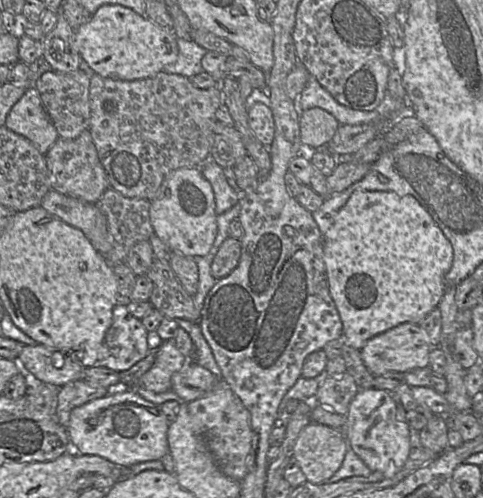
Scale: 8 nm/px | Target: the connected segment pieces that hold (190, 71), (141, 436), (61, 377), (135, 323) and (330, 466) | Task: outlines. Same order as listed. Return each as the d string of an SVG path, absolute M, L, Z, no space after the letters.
M177 38L178 58L176 62L166 65L163 71L191 78L204 71L201 61L207 50L194 40Z
M128 390L107 394L74 408L66 429L76 453L98 455L120 467L129 468L138 463L160 460L169 452L169 425L160 406L146 401L134 390Z
M24 345L18 363L46 384L62 387L74 381L83 380L84 367L73 362L68 354L50 349L44 345Z
M129 299L122 300L113 309L112 324L105 334L96 362L96 366L116 372L129 370L151 352L147 343L148 331L141 320L128 312L126 305L130 302Z
M311 422L299 434L293 449L308 482L328 481L340 468L348 450L342 429Z

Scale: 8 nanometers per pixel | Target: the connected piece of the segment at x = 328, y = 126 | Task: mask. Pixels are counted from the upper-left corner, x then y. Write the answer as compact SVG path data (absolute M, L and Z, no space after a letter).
M319 107L301 112L299 125L300 140L306 150L326 147L340 126L331 113Z

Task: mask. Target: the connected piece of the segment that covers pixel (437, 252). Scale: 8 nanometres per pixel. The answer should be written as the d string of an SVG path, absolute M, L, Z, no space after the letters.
M393 191L353 192L323 235L328 288L343 324L344 343L361 350L369 339L391 328L405 322L419 324L439 305L453 257L451 242L413 196Z

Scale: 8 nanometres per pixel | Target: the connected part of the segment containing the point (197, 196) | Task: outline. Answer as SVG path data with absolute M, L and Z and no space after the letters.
M198 167L174 170L151 200L150 222L154 234L172 251L188 257L206 256L218 233L215 198L211 184Z

